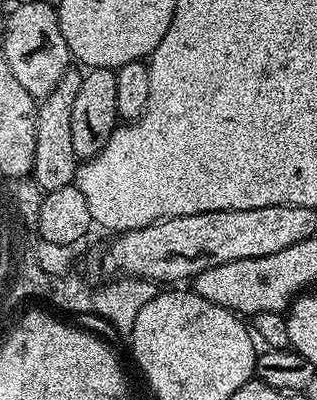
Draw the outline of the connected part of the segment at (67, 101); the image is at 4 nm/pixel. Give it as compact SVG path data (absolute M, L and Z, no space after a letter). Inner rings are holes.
M70 69L63 77L59 77L59 85L47 93L47 97L37 105L37 120L35 121L35 161L31 179L42 187L42 192L48 193L55 189L70 186L77 178L79 160L71 142L71 112L75 106L75 96L79 93L82 72Z

